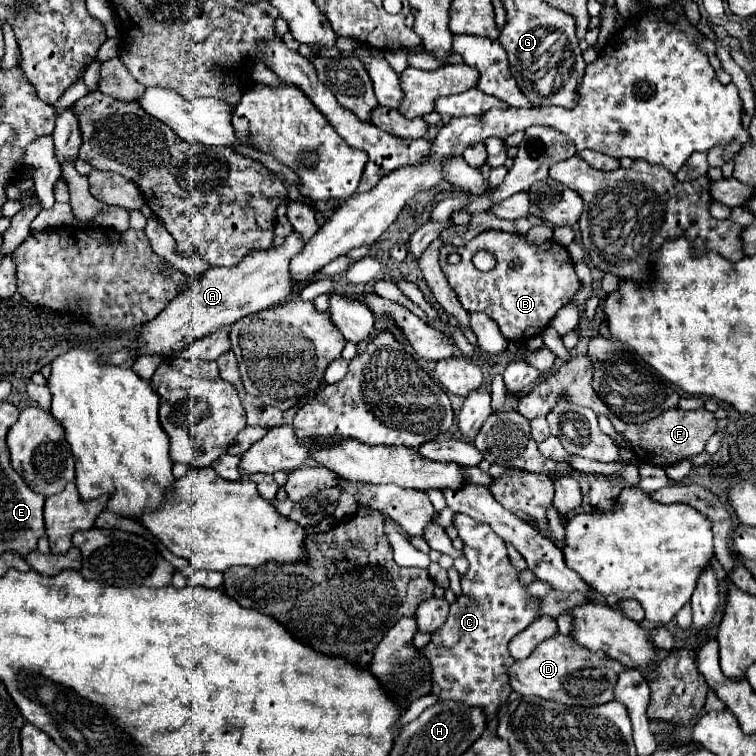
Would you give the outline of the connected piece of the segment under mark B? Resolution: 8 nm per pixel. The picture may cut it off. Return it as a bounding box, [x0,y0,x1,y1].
[439,231,581,343]

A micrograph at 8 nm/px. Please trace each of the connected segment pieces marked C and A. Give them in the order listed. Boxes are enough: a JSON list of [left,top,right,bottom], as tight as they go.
[[417,513,541,723],[139,231,305,355]]

